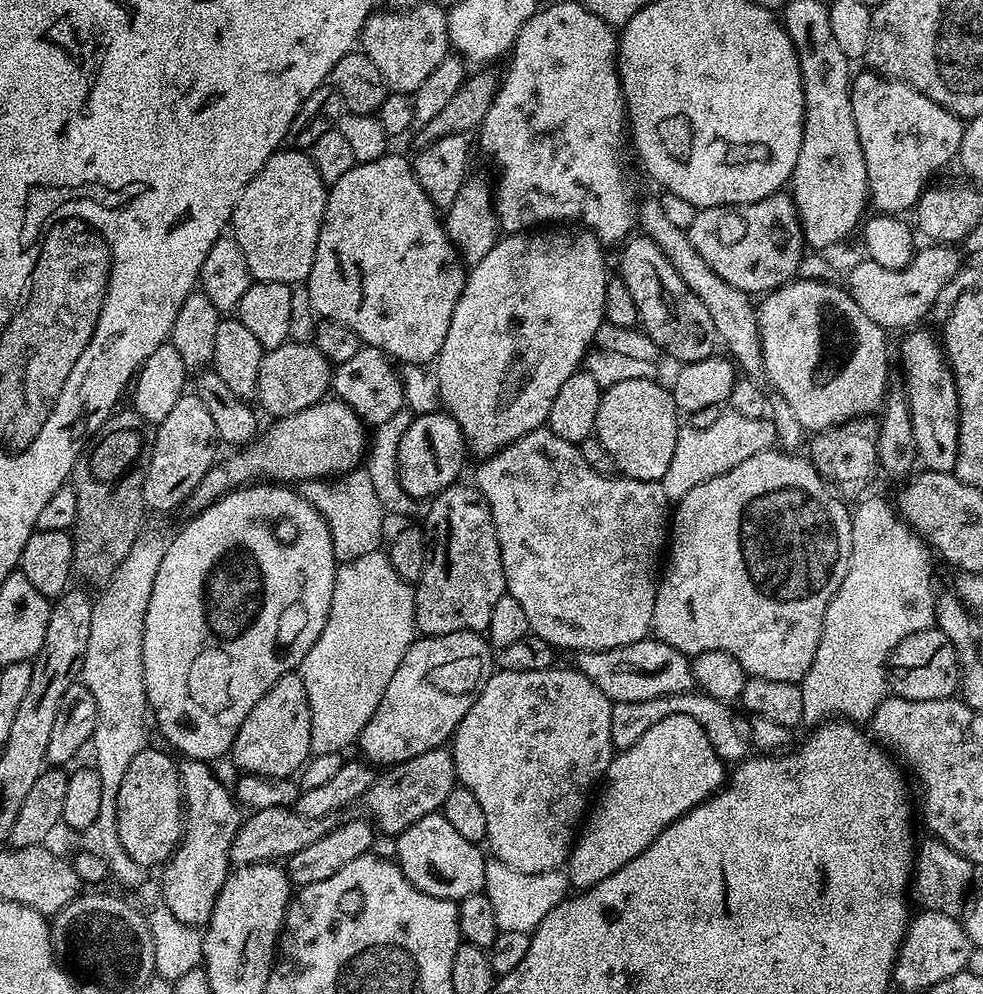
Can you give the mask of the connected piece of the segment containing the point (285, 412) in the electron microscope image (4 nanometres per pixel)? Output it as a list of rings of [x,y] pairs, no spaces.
[[[291,342],[270,348],[265,351],[262,358],[262,366],[258,366],[258,386],[256,387],[255,399],[269,412],[269,417],[279,418],[298,414],[298,410],[306,410],[310,406],[319,404],[329,395],[334,368],[322,353],[316,349],[315,343],[293,344]]]

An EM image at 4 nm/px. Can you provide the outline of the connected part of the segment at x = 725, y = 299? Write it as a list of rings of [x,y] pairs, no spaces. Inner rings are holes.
[[[659,199],[639,201],[638,204],[638,228],[643,235],[648,236],[659,248],[670,258],[674,270],[682,274],[682,282],[698,294],[702,301],[702,306],[706,306],[706,311],[710,313],[710,319],[714,321],[714,330],[717,337],[728,347],[727,355],[738,365],[739,371],[745,377],[756,378],[763,373],[764,359],[760,349],[760,327],[756,321],[757,305],[753,297],[747,292],[738,290],[738,286],[730,286],[726,278],[718,278],[710,266],[706,266],[706,261],[702,259],[702,254],[694,250],[690,242],[687,231],[678,226],[674,226],[666,219],[666,214],[662,214],[662,206]]]

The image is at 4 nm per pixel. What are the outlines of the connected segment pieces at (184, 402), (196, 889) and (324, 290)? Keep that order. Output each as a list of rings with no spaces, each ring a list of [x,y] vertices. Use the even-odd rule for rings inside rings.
[[[195,394],[180,396],[178,402],[174,402],[174,410],[170,410],[170,414],[154,428],[152,457],[142,486],[145,509],[168,512],[179,504],[181,507],[212,468],[217,459],[216,444],[218,437],[210,410],[202,406]]]
[[[181,759],[180,785],[184,795],[184,834],[176,853],[163,865],[160,888],[164,891],[163,907],[193,926],[207,925],[212,917],[216,895],[230,875],[232,843],[242,823],[241,805],[235,795],[212,773],[213,765],[203,760]]]
[[[385,154],[376,161],[357,163],[338,182],[327,189],[328,201],[324,207],[324,221],[318,234],[318,246],[314,254],[314,266],[310,270],[306,285],[309,290],[309,300],[317,317],[325,320],[333,320],[358,334],[358,338],[367,347],[377,348],[386,353],[393,361],[401,365],[417,364],[428,366],[435,361],[442,350],[442,342],[446,342],[446,330],[450,330],[450,318],[454,314],[454,306],[464,289],[466,268],[458,255],[458,249],[448,236],[441,213],[438,211],[431,198],[422,190],[422,186],[416,177],[415,167],[404,156],[392,156]]]

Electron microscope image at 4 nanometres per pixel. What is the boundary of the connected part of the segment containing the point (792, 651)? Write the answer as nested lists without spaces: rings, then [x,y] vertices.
[[[767,448],[765,452],[754,454],[754,458],[746,458],[746,462],[738,462],[734,470],[726,470],[726,474],[711,476],[706,482],[694,486],[694,490],[689,490],[686,498],[675,501],[674,511],[670,516],[670,547],[666,552],[666,567],[656,589],[652,615],[651,631],[655,639],[674,646],[674,650],[683,652],[689,658],[702,654],[706,650],[726,650],[734,654],[734,658],[738,658],[738,662],[749,677],[797,685],[804,679],[804,675],[808,673],[814,662],[814,654],[818,654],[818,642],[822,638],[826,606],[830,606],[850,566],[852,512],[838,497],[832,496],[831,490],[828,489],[829,481],[820,475],[812,461],[803,455],[802,457],[796,455],[800,454]]]

